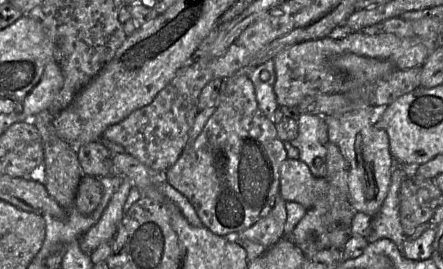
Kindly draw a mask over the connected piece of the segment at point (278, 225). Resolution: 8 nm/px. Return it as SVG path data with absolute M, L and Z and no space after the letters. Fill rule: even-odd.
M277 195L271 211L248 229L231 238L235 240L251 240L269 248L280 240L284 234L287 220L286 201Z

